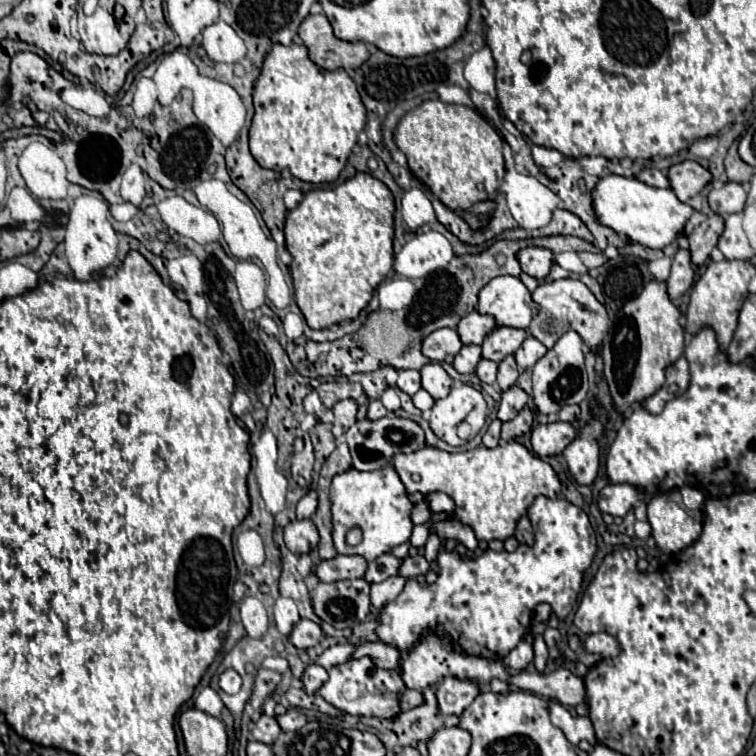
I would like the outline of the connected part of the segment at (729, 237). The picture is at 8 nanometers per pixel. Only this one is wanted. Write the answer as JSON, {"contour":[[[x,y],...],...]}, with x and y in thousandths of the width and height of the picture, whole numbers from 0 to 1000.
{"contour":[[[983,280],[964,283],[959,288],[959,307],[951,315],[948,328],[959,336],[962,344],[991,344],[993,341],[993,325],[988,317],[988,310],[983,304]]]}

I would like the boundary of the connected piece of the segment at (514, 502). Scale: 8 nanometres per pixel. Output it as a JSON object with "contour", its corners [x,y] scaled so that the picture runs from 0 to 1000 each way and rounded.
{"contour":[[[673,582],[657,593],[626,593],[618,598],[597,601],[573,590],[560,590],[544,601],[522,601],[517,616],[536,640],[538,653],[557,651],[560,656],[570,651],[586,651],[602,664],[599,677],[573,680],[570,690],[583,690],[602,685],[610,693],[620,696],[631,714],[668,714],[679,709],[681,693],[689,683],[697,680],[700,667],[713,656],[734,659],[742,638],[731,619],[705,603],[692,587]]]}

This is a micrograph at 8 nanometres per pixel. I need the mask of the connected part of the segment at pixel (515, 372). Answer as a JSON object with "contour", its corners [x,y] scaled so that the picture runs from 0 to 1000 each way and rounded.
{"contour":[[[671,471],[663,481],[660,481],[660,492],[657,492],[657,511],[663,516],[671,516],[676,513],[681,505],[684,505],[684,497],[687,497],[687,487],[681,481],[681,474],[679,471]]]}

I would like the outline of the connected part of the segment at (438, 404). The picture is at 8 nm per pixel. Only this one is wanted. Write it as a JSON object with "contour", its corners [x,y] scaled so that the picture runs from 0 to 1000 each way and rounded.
{"contour":[[[599,508],[597,519],[575,529],[575,537],[570,540],[570,569],[575,577],[589,582],[597,590],[610,590],[612,582],[604,577],[604,563],[618,556],[631,574],[644,553],[644,532],[639,521],[626,513],[623,508]]]}

